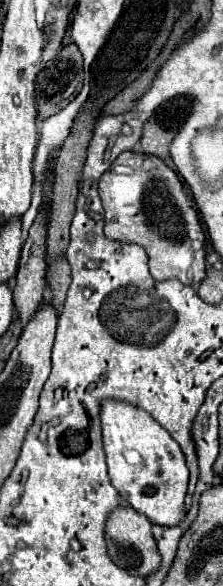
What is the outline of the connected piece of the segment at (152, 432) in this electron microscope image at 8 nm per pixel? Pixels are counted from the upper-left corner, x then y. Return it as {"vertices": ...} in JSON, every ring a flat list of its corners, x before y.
{"vertices":[[103,400,99,418,109,478,123,500,129,502,129,506,133,506,137,512,145,514,153,524,179,524,185,518,183,502,189,482,189,470,179,444,145,410,121,400]]}

